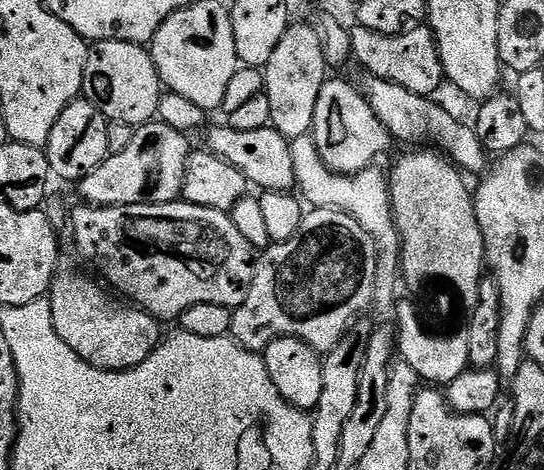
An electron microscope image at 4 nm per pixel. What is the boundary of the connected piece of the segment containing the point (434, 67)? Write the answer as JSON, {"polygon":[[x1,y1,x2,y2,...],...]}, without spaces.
{"polygon":[[355,26,350,29,350,34,351,54,357,64,359,60,358,67,376,75,377,78,403,86,413,94,430,98,436,95,434,92,442,84,445,84,441,54,435,41,435,34,430,27,409,30,409,34,400,36,386,36,368,28]]}

